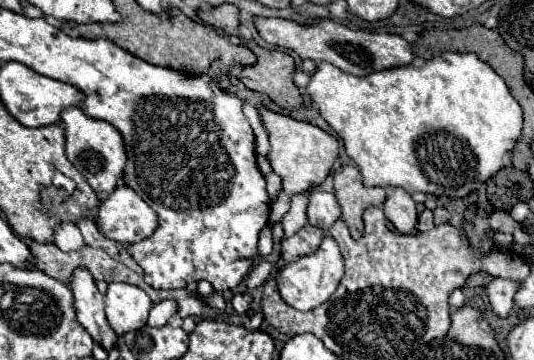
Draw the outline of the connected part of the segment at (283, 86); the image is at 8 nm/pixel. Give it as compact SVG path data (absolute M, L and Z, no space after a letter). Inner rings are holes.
M253 40L245 42L245 46L255 52L257 64L243 68L241 82L249 90L265 94L271 102L285 110L295 110L303 106L301 92L293 82L295 60L281 50L265 50Z

